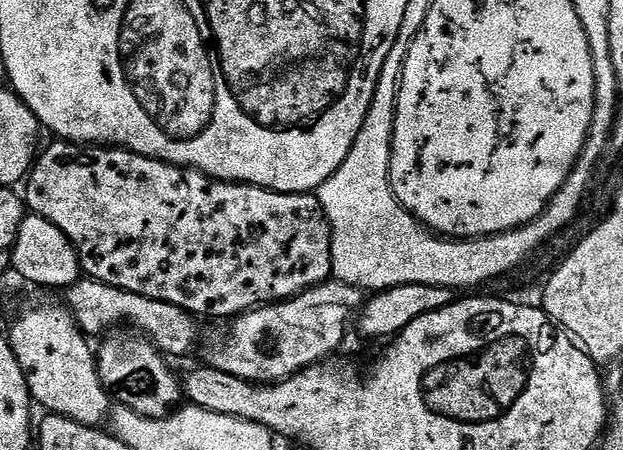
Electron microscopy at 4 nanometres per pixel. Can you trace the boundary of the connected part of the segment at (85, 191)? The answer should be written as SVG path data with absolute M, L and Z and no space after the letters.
M51 142L47 149L38 153L37 159L25 181L25 204L34 215L45 218L57 226L69 238L79 256L80 269L90 279L99 280L114 288L120 288L145 298L169 302L178 308L202 316L227 316L234 318L264 304L274 304L300 296L307 288L324 284L332 279L331 274L331 227L325 210L319 204L318 195L305 192L274 192L252 184L230 184L227 180L215 180L195 168L181 168L178 164L167 164L125 148L110 146L84 146L70 142Z

